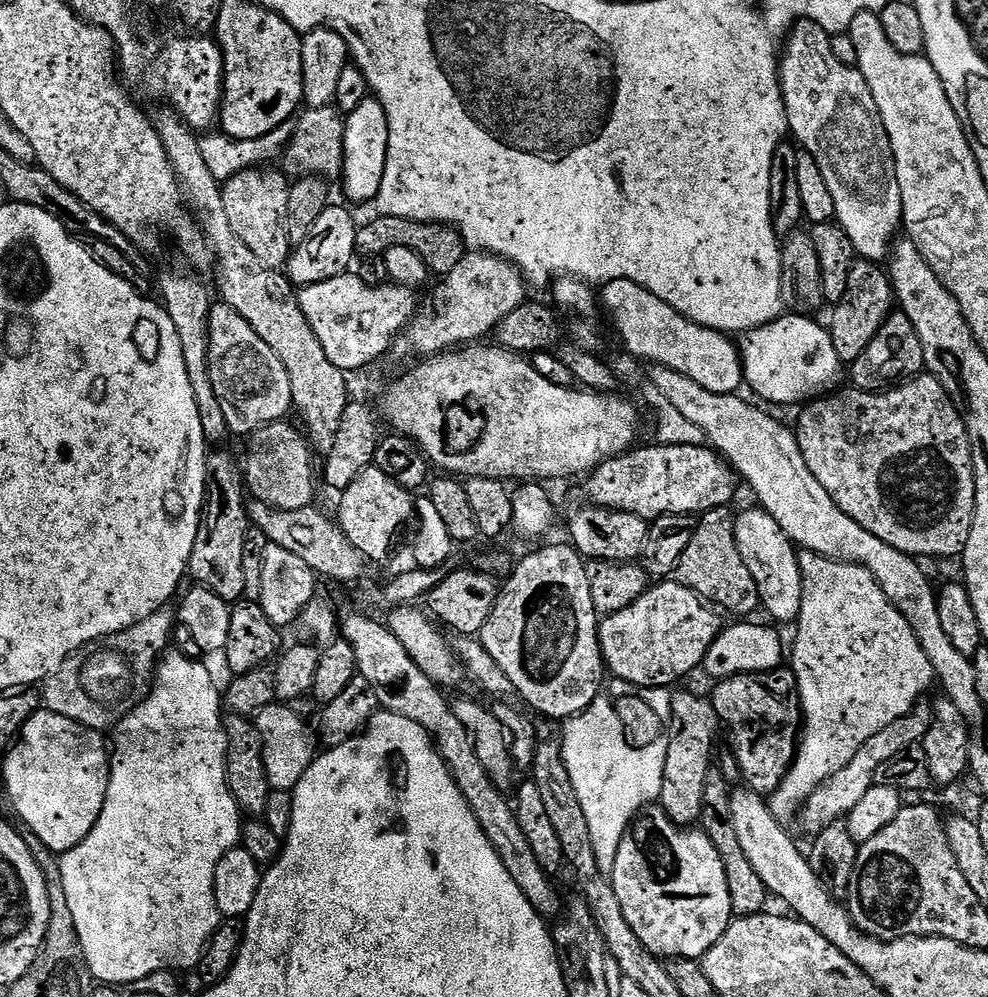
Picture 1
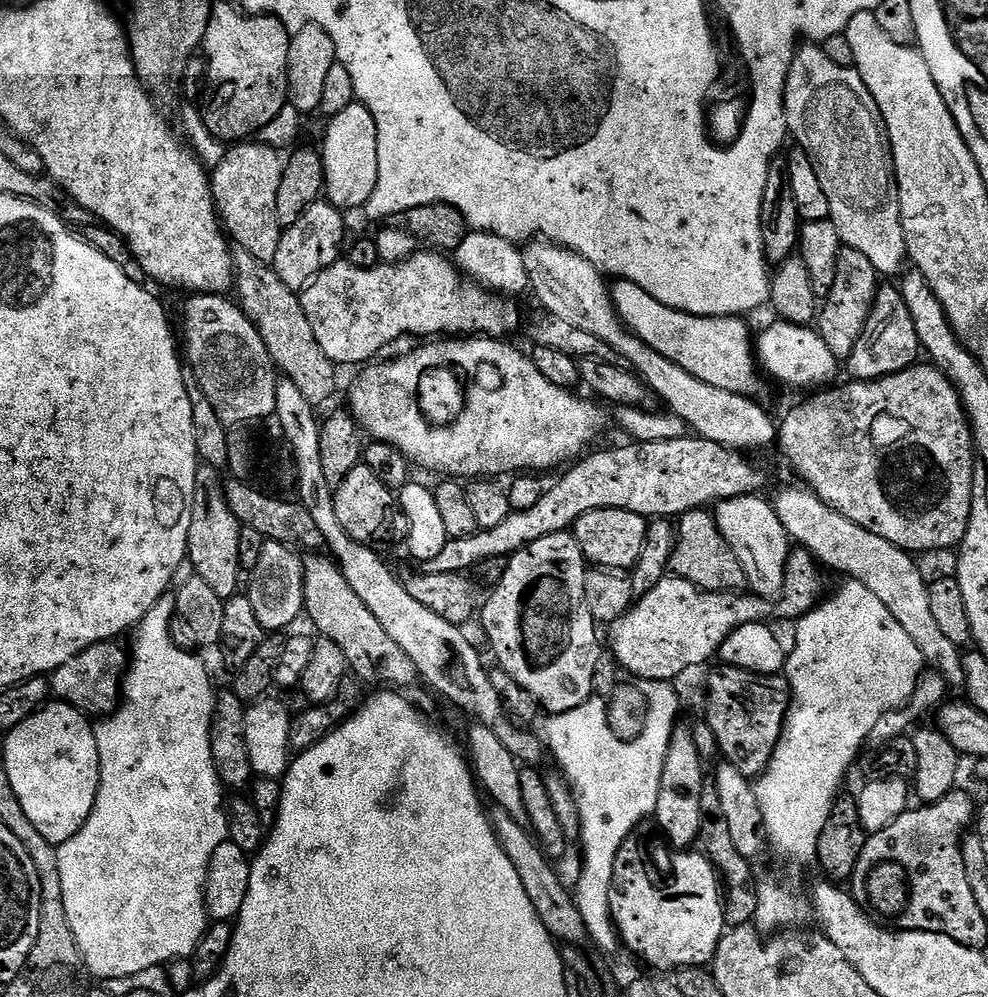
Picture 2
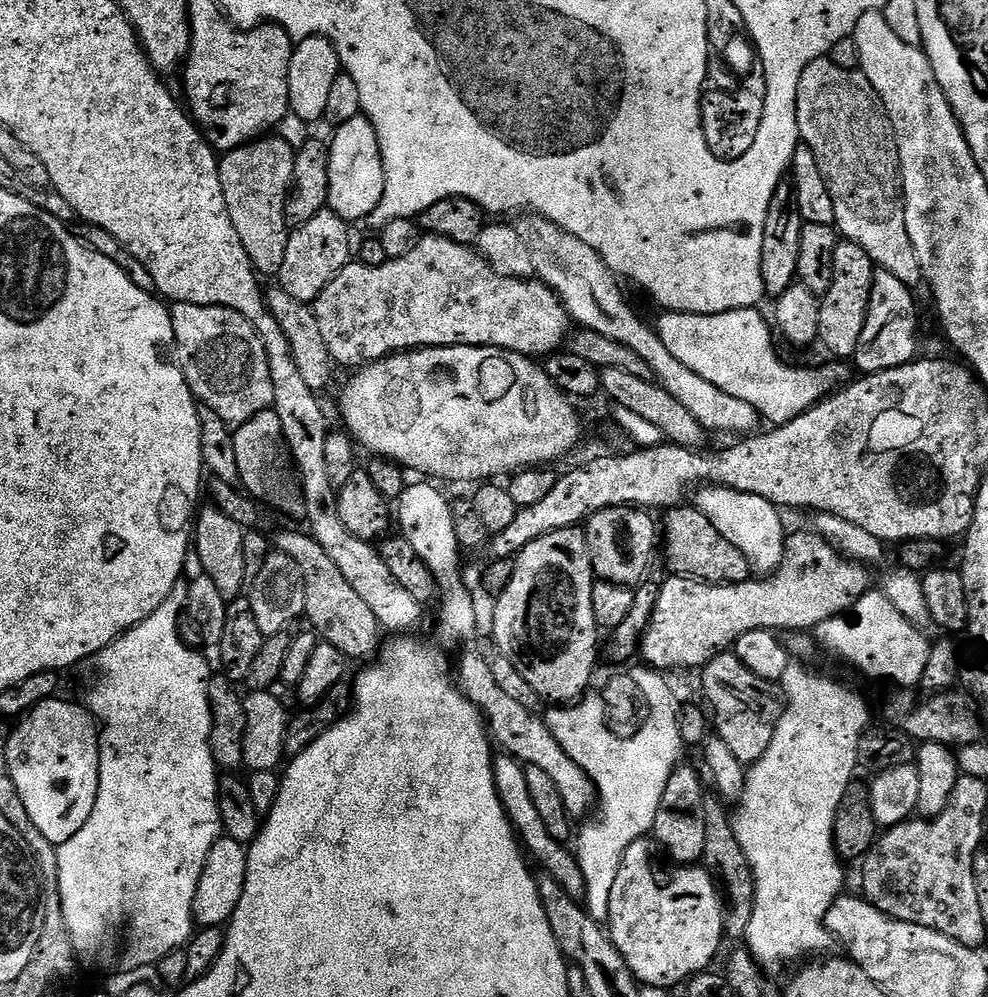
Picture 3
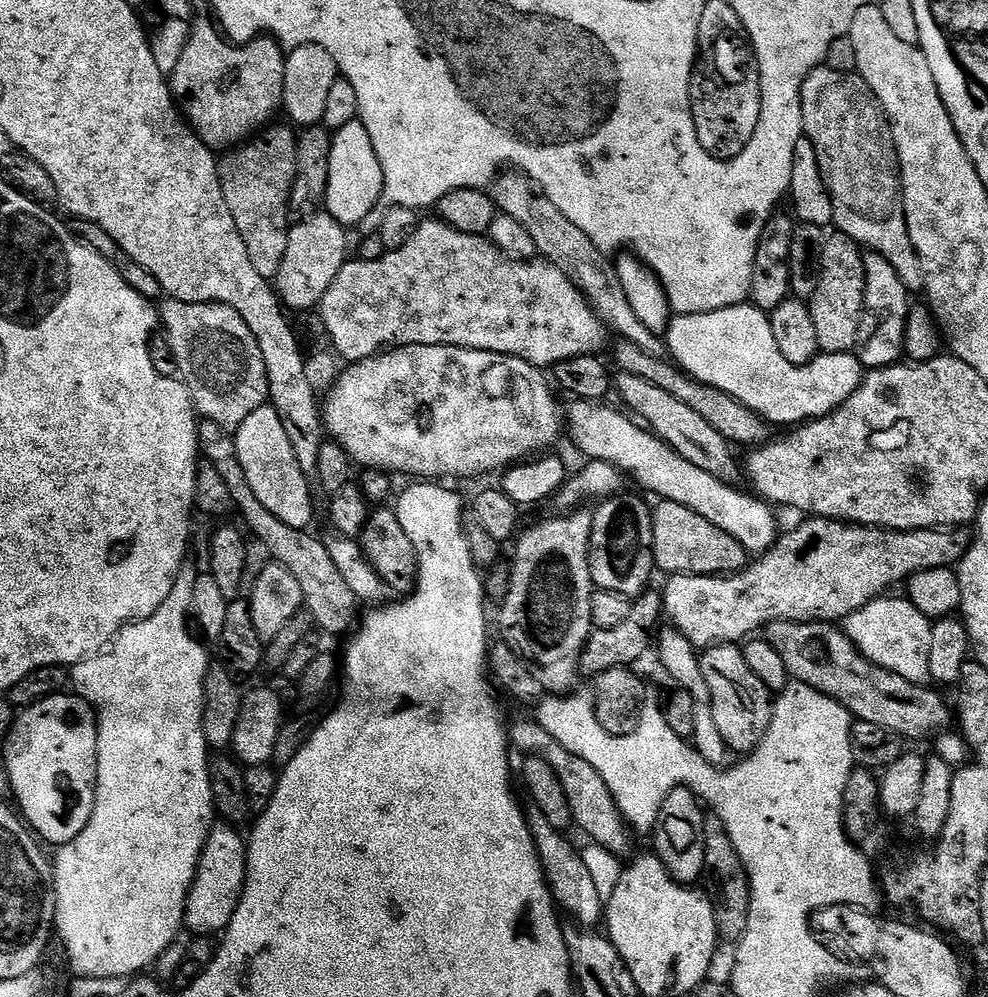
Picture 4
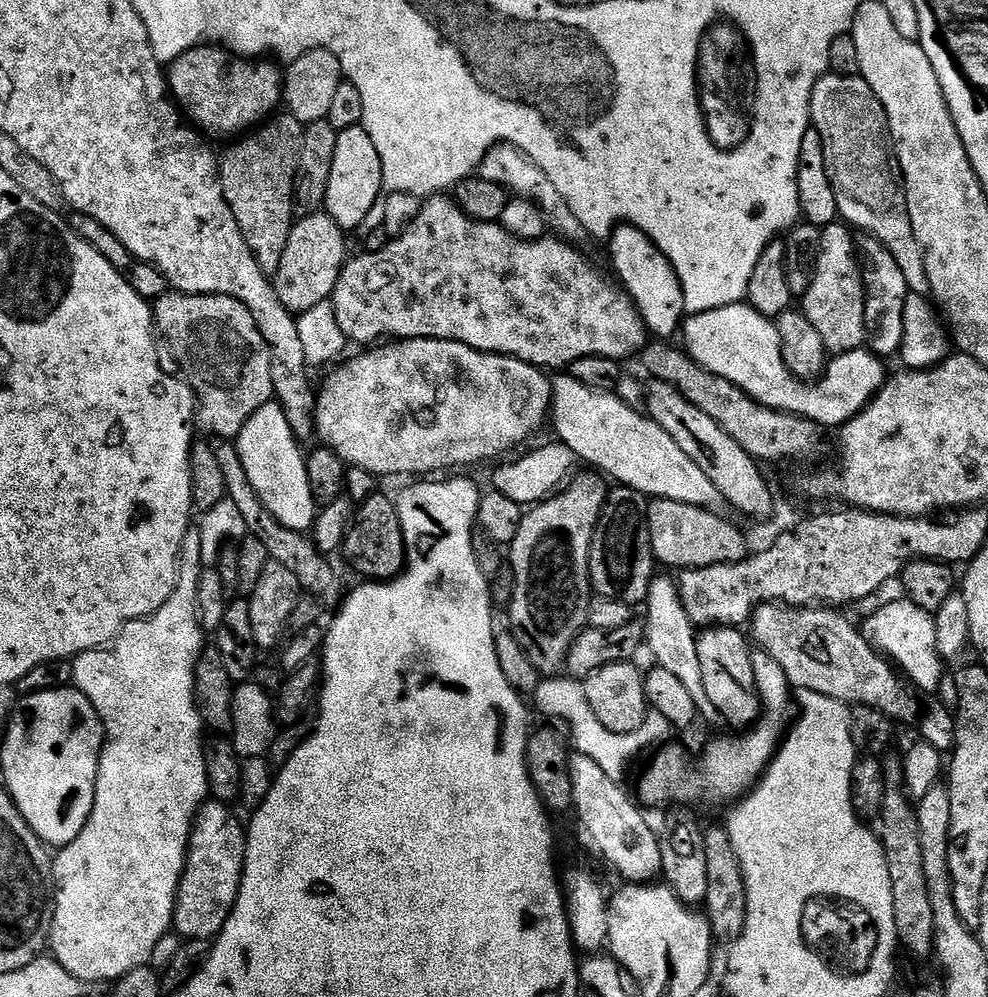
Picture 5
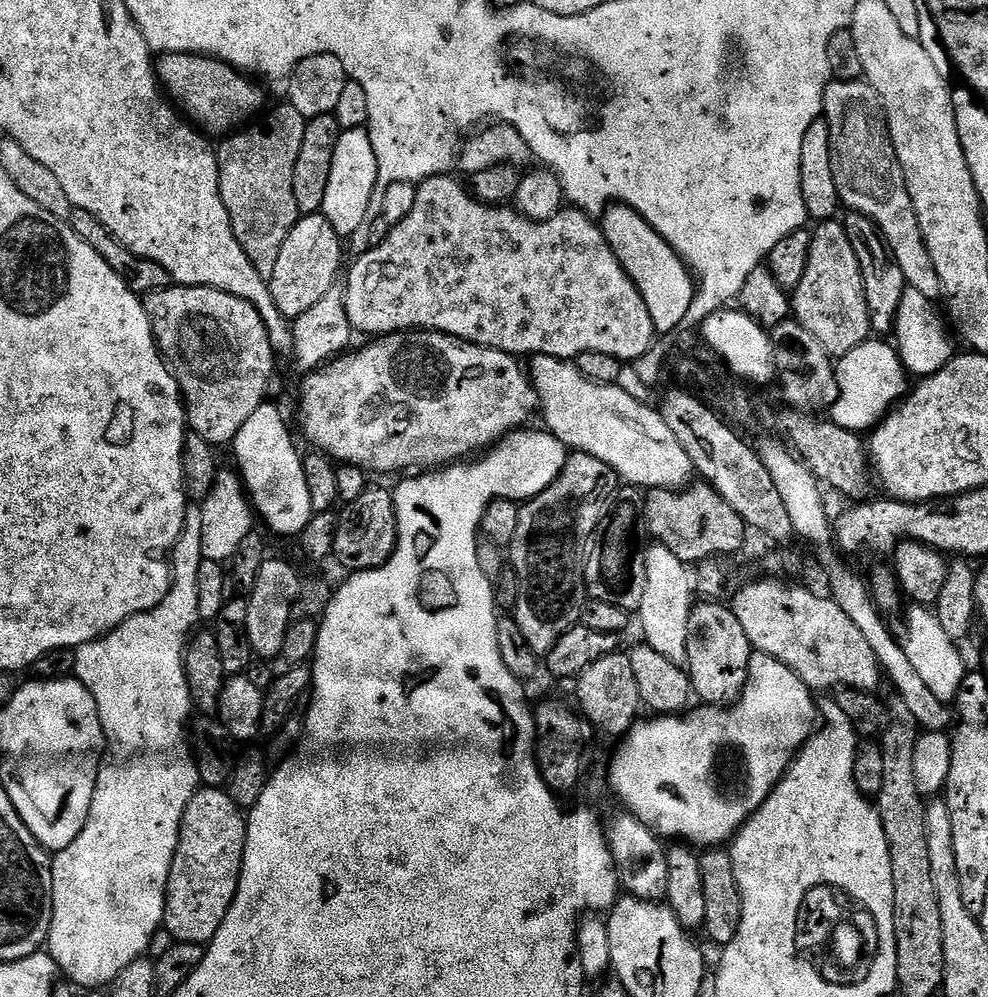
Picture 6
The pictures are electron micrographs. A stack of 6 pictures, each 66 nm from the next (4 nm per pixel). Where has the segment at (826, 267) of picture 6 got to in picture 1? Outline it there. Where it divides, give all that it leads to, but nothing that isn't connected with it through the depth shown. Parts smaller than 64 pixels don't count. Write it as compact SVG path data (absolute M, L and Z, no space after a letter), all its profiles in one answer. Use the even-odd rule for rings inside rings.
M857 259L856 265L850 270L850 279L846 282L846 294L842 294L842 298L831 309L832 324L830 323L830 331L834 350L838 350L838 358L845 362L858 359L862 350L866 350L866 346L870 346L870 342L874 342L874 334L878 334L878 330L884 324L884 319L890 315L893 308L894 293L887 271L875 260Z

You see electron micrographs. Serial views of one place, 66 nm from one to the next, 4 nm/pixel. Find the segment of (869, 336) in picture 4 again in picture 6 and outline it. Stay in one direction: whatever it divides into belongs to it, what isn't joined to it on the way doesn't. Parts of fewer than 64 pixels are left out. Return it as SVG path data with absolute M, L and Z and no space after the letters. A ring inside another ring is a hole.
M849 211L847 215L848 217L843 217L842 223L846 230L846 238L850 238L850 246L854 246L854 254L858 254L858 262L862 266L862 282L866 286L866 306L870 310L870 326L877 337L891 337L896 327L899 303L902 302L906 287L904 275L891 250L885 244L878 226L859 212Z

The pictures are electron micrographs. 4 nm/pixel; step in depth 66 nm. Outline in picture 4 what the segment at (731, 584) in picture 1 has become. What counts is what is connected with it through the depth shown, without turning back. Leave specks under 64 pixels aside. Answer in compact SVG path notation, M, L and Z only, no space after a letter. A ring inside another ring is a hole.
M661 499L660 505L652 508L652 559L655 567L664 571L668 576L727 576L734 572L741 572L750 563L750 554L726 530L718 530L714 522L706 522L702 514L694 514L686 506L673 500Z

